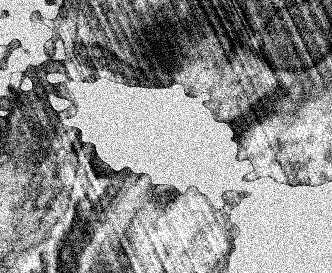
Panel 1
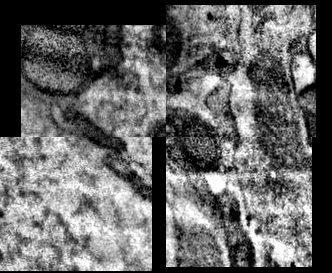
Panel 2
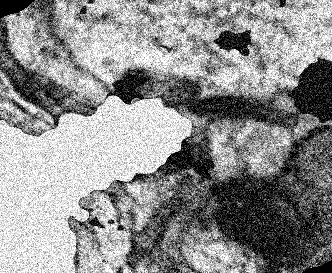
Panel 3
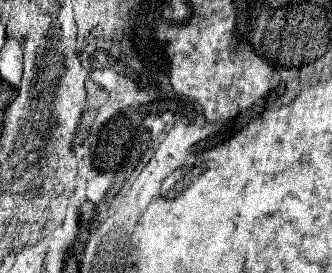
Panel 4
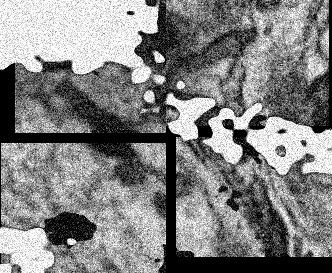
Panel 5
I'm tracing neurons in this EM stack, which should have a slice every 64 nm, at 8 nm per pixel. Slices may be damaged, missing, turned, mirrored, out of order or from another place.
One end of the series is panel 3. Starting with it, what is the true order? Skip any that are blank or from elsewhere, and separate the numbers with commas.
3, 5, 1, 2, 4

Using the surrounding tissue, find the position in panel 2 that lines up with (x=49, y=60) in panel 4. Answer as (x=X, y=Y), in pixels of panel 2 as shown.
(x=266, y=65)

